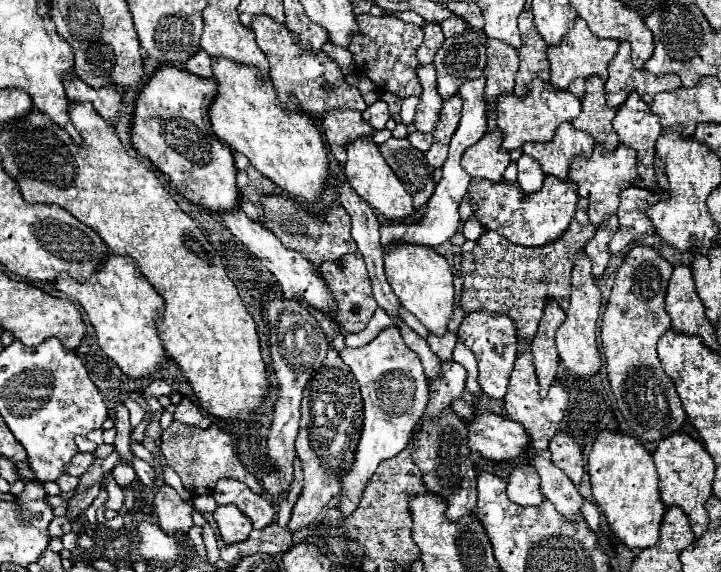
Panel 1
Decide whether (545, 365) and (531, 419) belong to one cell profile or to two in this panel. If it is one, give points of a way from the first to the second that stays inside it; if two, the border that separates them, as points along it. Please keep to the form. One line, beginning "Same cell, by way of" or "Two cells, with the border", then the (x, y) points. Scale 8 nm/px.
Two cells, with the border (530, 350), (533, 353), (534, 367), (538, 385), (540, 386), (539, 394), (542, 397), (547, 395), (549, 388), (551, 388), (556, 379)

